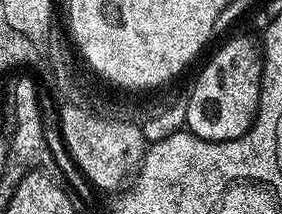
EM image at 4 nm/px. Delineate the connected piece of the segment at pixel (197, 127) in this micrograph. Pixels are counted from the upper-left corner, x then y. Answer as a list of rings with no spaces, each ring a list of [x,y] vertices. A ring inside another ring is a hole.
[[[229,36],[224,46],[212,57],[212,62],[201,71],[192,85],[192,94],[186,97],[187,132],[207,141],[238,139],[250,131],[260,106],[260,94],[266,62],[262,49],[248,37]]]

